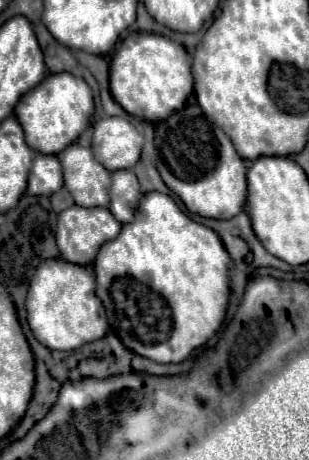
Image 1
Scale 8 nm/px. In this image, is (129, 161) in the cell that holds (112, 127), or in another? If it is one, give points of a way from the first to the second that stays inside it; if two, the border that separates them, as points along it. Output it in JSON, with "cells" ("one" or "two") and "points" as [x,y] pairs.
{"cells":"one","points":[[131,133],[131,154]]}

